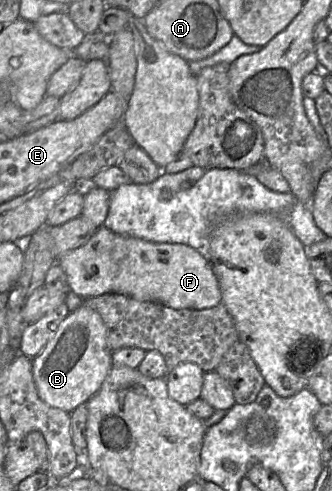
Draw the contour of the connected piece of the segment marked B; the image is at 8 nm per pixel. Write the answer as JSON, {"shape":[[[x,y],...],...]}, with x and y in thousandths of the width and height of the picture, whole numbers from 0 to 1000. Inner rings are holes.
{"shape":[[[244,621],[211,635],[127,715],[96,731],[96,762],[120,813],[208,841],[271,815],[340,747],[337,713],[319,684],[319,664],[286,631]]]}

